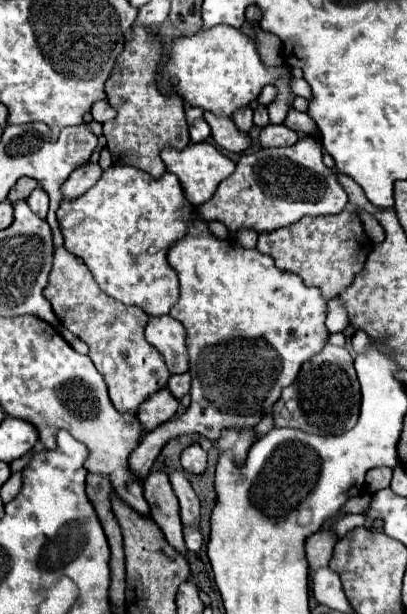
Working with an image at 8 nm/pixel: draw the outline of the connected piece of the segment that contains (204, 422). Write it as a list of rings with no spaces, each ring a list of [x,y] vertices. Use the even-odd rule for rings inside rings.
[[[197,213],[191,215],[185,237],[171,245],[167,259],[169,265],[177,271],[181,283],[181,297],[169,315],[181,321],[187,329],[189,373],[193,377],[191,405],[181,417],[175,417],[169,423],[157,427],[157,431],[143,435],[139,447],[129,457],[131,473],[139,479],[149,473],[157,455],[173,437],[197,433],[209,441],[217,441],[223,429],[255,427],[281,397],[283,387],[295,381],[301,365],[313,357],[313,353],[319,353],[329,337],[325,329],[327,303],[317,287],[305,287],[301,277],[277,269],[273,259],[265,253],[259,253],[257,249],[245,249],[237,241],[213,239],[205,219],[201,219]]]

